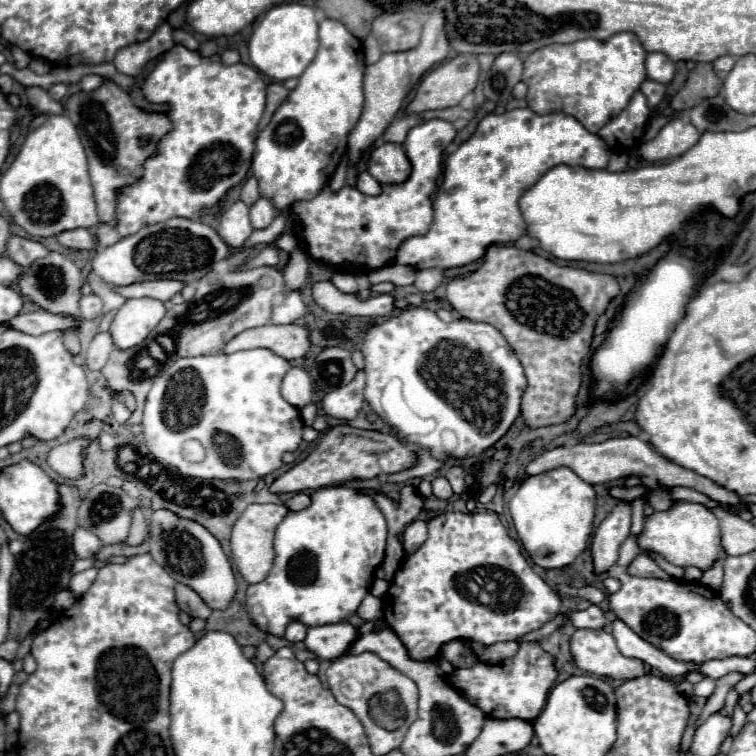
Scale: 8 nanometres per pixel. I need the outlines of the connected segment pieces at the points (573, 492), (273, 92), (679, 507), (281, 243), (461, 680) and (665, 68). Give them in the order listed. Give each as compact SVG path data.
M566 466L528 476L520 484L518 492L508 502L508 510L522 546L536 566L562 568L586 550L594 522L594 500L596 492L592 484L584 482Z
M278 82L268 84L266 110L264 110L264 116L262 116L262 120L260 120L260 130L262 130L262 128L266 128L268 120L270 120L270 118L272 118L272 114L274 114L274 110L276 110L284 100L286 100L286 96L288 96L288 90L286 90L282 84L278 84Z
M674 502L668 510L644 516L644 528L636 538L636 544L642 552L654 552L660 558L682 568L696 566L700 570L708 570L714 560L724 556L724 552L720 552L718 518L712 514L712 510L694 502Z
M284 232L276 244L278 244L278 248L280 248L280 250L292 252L292 250L296 250L296 248L298 248L298 238L296 238L296 236L292 236L292 234L286 234L286 232Z
M518 640L518 652L512 658L498 664L476 662L472 668L454 668L454 672L446 676L446 682L490 718L522 718L532 722L540 716L548 692L556 684L556 676L558 672L552 654L542 650L538 642Z
M650 52L646 58L646 74L650 80L656 80L660 84L668 84L674 76L674 62L668 60L668 56L660 52Z

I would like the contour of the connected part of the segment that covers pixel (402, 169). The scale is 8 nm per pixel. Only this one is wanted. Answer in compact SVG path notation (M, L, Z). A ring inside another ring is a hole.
M382 144L372 150L372 164L368 172L382 184L402 184L412 172L412 164L402 144Z

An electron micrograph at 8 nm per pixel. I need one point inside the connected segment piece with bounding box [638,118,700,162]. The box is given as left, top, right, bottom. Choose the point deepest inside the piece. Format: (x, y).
(675, 138)

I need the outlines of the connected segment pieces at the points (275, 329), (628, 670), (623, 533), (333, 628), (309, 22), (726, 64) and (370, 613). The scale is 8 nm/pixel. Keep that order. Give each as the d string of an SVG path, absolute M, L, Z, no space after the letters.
M266 324L260 328L250 328L240 336L234 336L226 344L224 352L238 352L250 348L270 348L272 352L276 352L286 360L304 358L304 354L310 350L310 332L306 326L298 324L286 326Z
M576 630L570 638L570 652L580 670L612 680L644 676L644 662L626 658L606 630Z
M620 500L600 522L592 540L594 572L606 572L618 558L620 544L630 536L630 502Z
M340 622L340 624L308 628L308 636L306 636L304 644L320 660L332 662L332 660L344 656L350 650L350 646L356 642L356 638L358 638L358 630L348 622Z
M294 2L270 8L258 18L258 24L254 26L252 38L248 42L248 50L252 66L272 80L282 82L286 78L298 78L314 60L318 50L318 20L314 8Z
M720 56L720 58L716 58L716 60L712 62L712 66L714 66L716 74L724 80L724 76L728 76L728 72L732 70L732 64L734 64L734 62L736 62L734 56Z
M366 594L366 598L362 600L362 604L358 608L358 614L364 620L376 620L378 616L382 616L382 600L372 594Z

